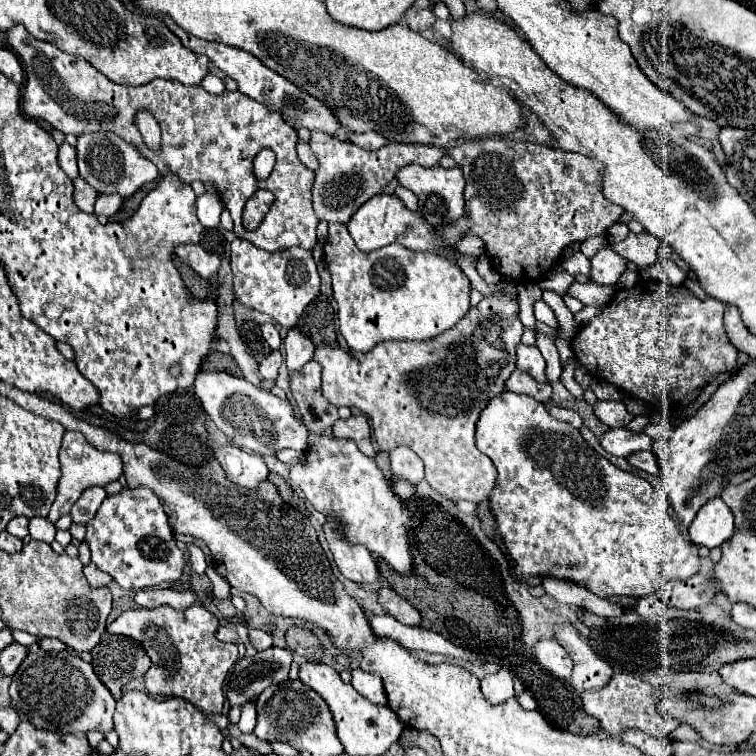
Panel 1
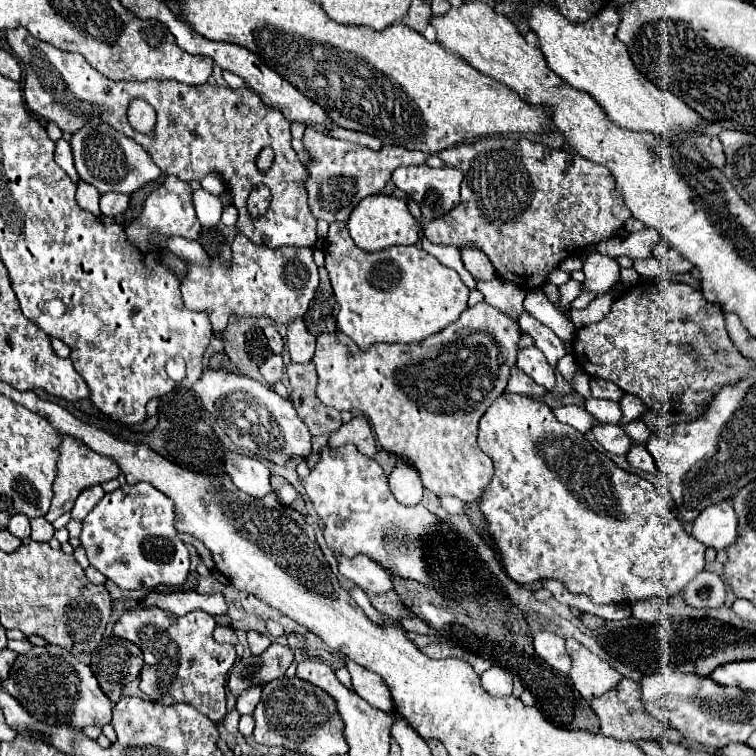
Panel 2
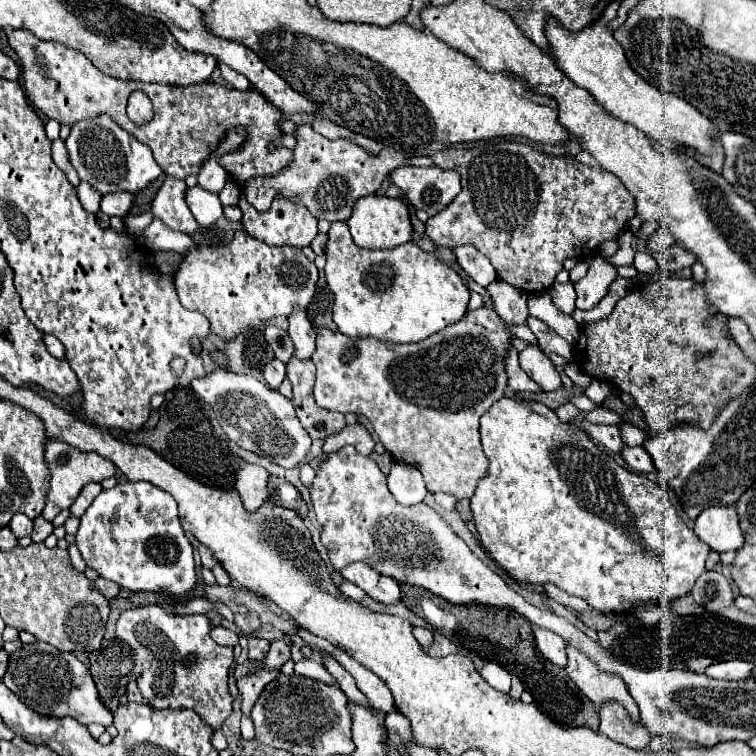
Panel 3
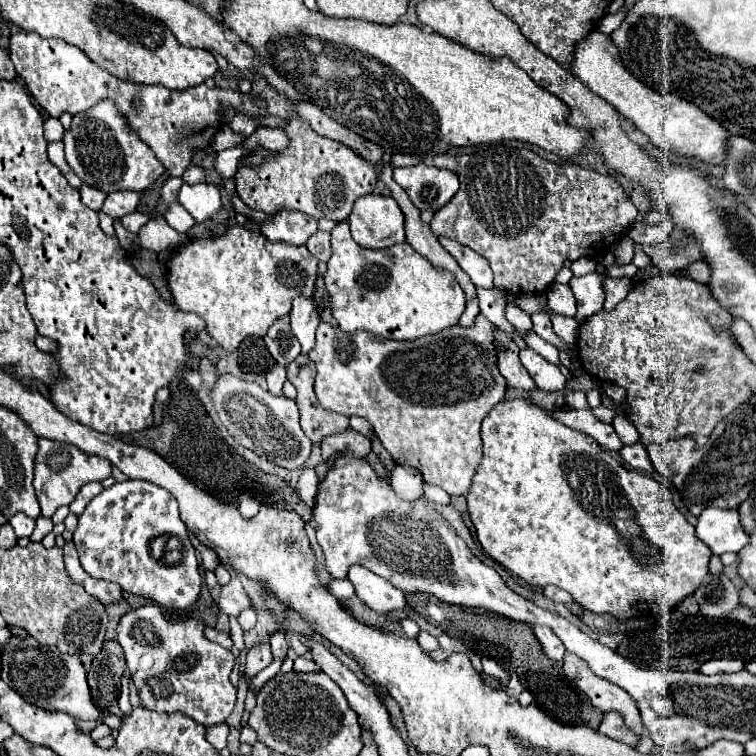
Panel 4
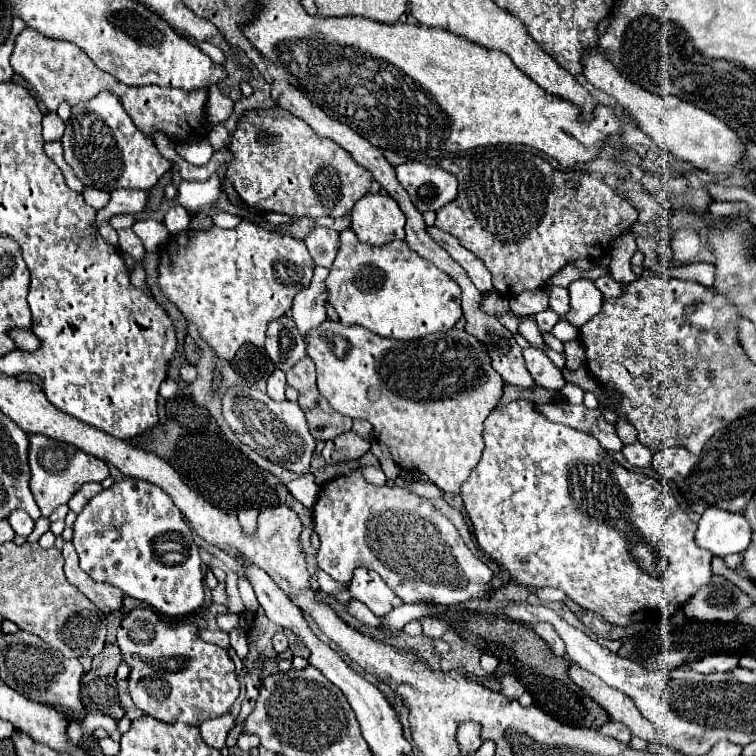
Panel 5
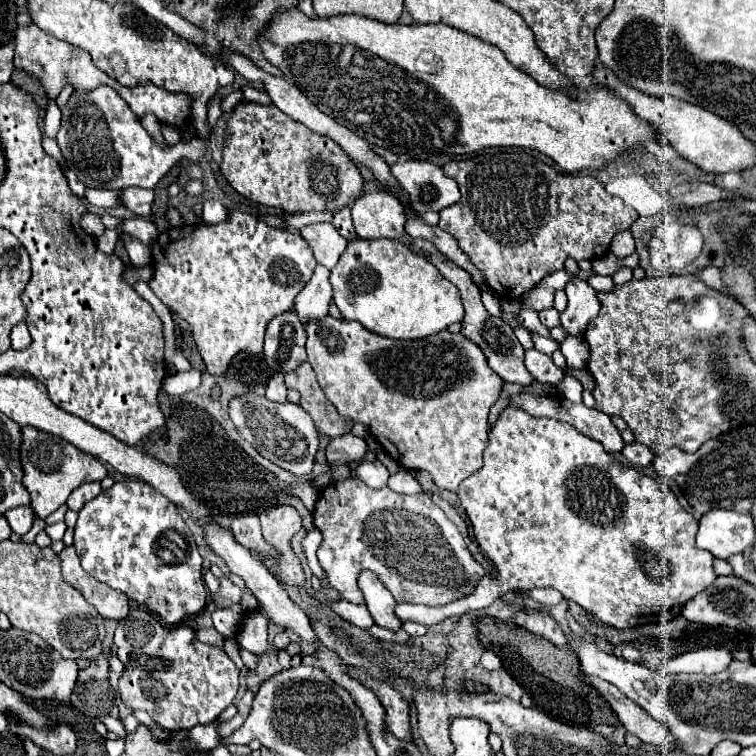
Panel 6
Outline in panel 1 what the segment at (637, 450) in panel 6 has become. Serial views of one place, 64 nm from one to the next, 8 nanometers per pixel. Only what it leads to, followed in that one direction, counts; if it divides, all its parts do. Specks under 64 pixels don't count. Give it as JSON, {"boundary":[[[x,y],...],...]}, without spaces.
{"boundary":[[[636,452],[632,456],[628,456],[628,464],[632,468],[638,468],[646,474],[652,474],[652,476],[660,476],[660,464],[656,462],[656,454],[654,452]]]}

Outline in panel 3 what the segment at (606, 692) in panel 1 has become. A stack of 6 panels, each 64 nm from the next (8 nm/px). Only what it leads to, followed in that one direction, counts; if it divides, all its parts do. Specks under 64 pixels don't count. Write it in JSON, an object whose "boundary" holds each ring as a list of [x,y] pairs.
{"boundary":[[[620,702],[600,704],[598,714],[600,714],[600,732],[620,744],[642,750],[652,740],[652,734],[644,730],[644,724],[632,722],[632,718],[628,718],[628,710],[624,710]]]}

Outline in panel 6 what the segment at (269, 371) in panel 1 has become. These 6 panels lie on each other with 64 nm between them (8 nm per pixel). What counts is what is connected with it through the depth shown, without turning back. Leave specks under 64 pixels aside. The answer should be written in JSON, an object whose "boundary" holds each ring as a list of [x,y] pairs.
{"boundary":[[[276,372],[270,380],[268,380],[268,388],[266,388],[266,396],[272,402],[286,402],[286,386],[284,386],[284,374]]]}

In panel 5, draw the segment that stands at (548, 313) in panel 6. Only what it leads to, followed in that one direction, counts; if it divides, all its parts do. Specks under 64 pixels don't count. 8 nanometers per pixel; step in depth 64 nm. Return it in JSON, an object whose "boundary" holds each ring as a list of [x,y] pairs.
{"boundary":[[[544,310],[544,312],[538,312],[538,314],[534,316],[534,320],[536,320],[536,324],[538,324],[540,334],[548,334],[548,332],[552,332],[552,328],[554,328],[554,324],[560,320],[560,316],[558,316],[556,312],[552,312],[552,310]]]}

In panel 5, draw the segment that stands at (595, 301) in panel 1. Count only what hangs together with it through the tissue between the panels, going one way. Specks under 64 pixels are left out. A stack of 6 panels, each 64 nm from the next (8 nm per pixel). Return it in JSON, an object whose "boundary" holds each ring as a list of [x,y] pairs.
{"boundary":[[[550,286],[550,308],[563,317],[570,310],[570,298],[568,298],[568,290],[560,288],[560,286]]]}

